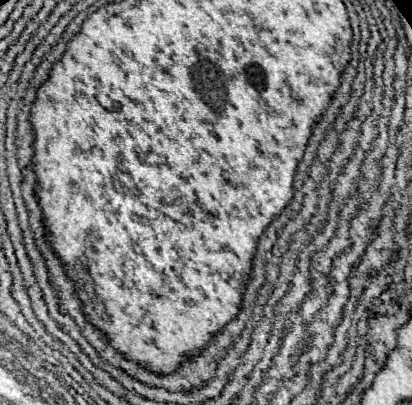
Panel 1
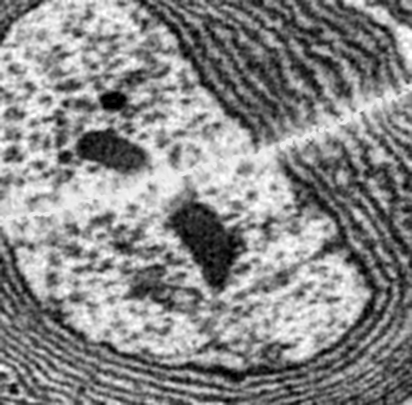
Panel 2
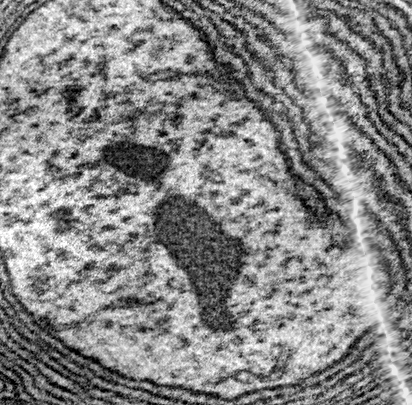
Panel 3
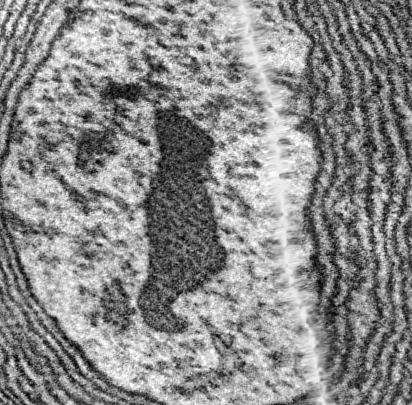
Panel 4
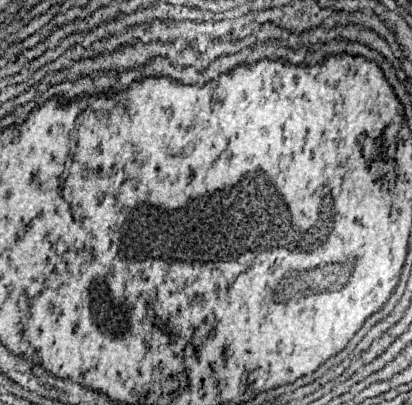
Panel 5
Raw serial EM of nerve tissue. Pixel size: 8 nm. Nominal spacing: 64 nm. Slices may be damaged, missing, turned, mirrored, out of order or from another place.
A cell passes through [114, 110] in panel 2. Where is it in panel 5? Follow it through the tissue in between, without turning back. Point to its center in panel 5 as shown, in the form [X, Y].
[158, 277]

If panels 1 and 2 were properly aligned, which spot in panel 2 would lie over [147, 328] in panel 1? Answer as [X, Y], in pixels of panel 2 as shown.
[295, 312]

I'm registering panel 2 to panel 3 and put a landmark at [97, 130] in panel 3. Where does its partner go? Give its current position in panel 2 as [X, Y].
[87, 127]

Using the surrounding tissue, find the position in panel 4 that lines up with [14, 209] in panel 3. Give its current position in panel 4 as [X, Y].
[47, 101]

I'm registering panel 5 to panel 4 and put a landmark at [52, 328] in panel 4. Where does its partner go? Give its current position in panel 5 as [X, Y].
[344, 341]

